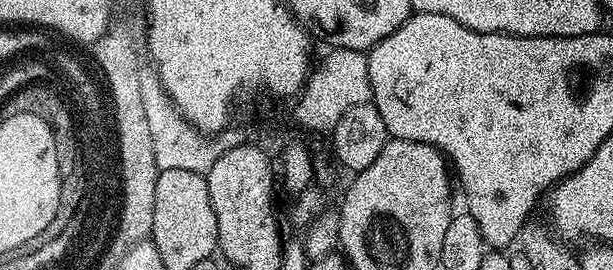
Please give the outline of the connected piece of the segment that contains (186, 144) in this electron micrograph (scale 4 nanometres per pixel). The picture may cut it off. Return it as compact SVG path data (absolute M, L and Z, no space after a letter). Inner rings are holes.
M145 75L141 78L143 111L147 114L147 127L151 130L151 143L155 147L155 163L158 170L195 171L208 175L215 167L215 159L223 152L223 145L217 139L210 139L181 115L166 95L164 87L156 76Z

